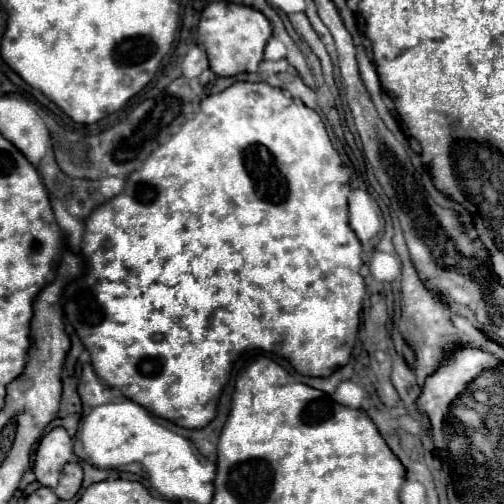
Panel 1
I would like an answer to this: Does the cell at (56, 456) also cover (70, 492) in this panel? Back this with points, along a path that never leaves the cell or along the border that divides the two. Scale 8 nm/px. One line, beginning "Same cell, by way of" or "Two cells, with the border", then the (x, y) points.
Two cells, with the border (54, 490), (55, 487), (58, 485), (59, 479), (61, 478), (63, 467), (66, 464), (69, 464), (71, 461), (76, 460)

